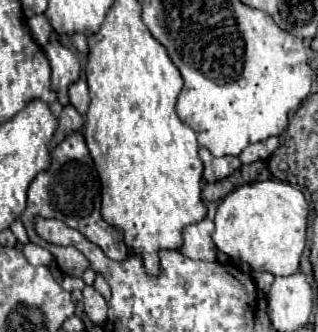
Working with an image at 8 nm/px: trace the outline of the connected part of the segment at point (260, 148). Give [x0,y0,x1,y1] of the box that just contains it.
[240,137,278,165]

